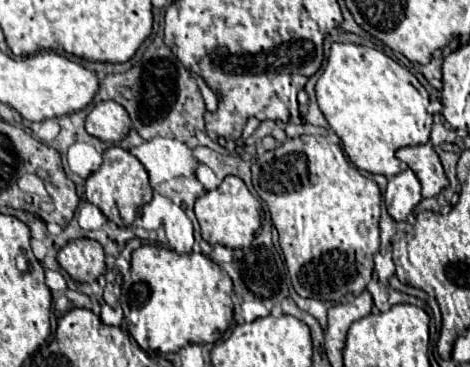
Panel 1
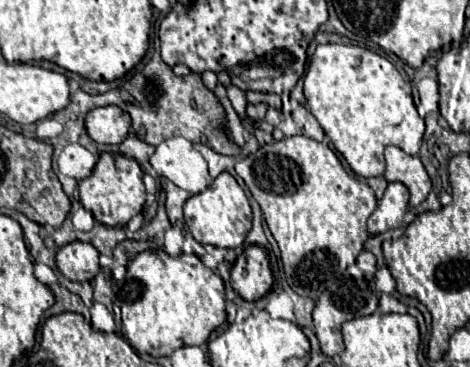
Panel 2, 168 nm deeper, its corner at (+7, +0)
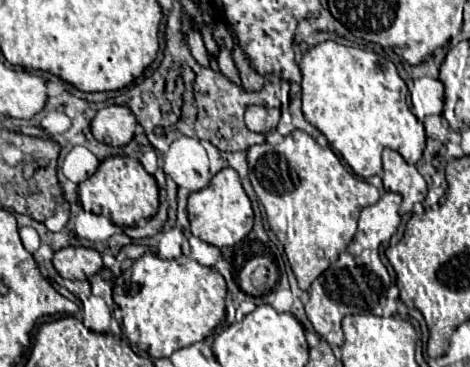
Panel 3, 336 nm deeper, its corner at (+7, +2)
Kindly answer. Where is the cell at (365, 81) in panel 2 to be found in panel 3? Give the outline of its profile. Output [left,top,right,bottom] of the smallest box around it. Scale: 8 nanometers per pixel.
[300,40,426,178]

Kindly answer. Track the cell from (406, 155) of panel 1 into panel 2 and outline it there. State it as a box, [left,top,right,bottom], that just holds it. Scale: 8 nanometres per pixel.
[386,146,432,206]

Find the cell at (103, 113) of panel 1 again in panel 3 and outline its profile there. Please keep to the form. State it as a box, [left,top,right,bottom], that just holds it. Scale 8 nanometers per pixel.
[92,106,136,146]

